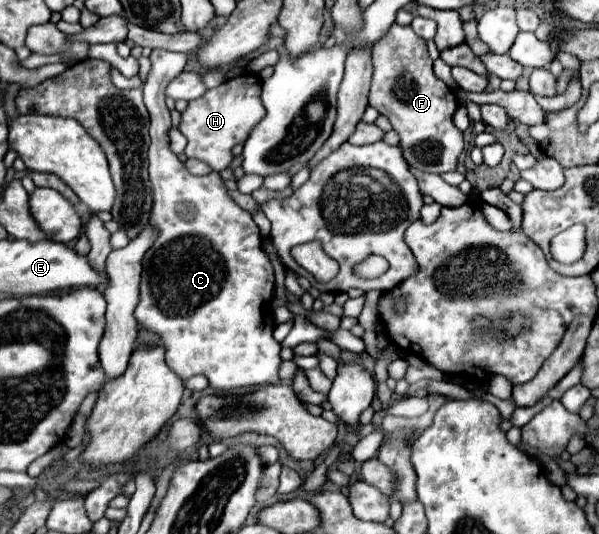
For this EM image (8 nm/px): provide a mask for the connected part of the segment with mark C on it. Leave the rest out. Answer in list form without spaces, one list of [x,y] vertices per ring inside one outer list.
[[[154,49],[150,53],[150,75],[144,89],[144,105],[150,113],[150,149],[148,149],[148,173],[152,183],[152,227],[158,229],[158,237],[144,255],[144,273],[140,283],[140,303],[134,317],[142,329],[160,335],[166,347],[166,363],[184,381],[194,375],[204,375],[214,391],[232,391],[242,387],[266,387],[280,381],[280,343],[272,337],[276,327],[272,313],[274,299],[274,269],[260,247],[260,229],[252,221],[252,215],[234,203],[222,177],[212,171],[204,177],[190,175],[184,163],[168,147],[168,129],[172,127],[170,111],[164,103],[168,83],[184,69],[188,55]]]

